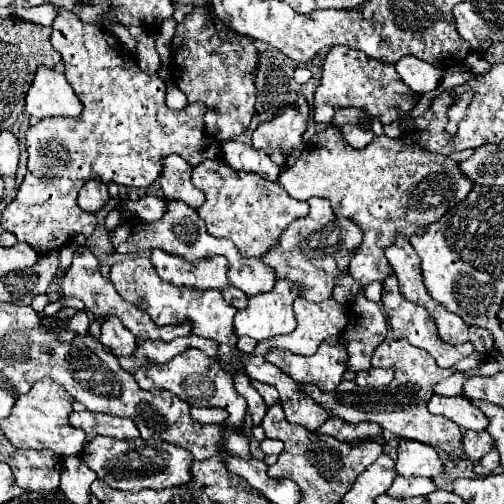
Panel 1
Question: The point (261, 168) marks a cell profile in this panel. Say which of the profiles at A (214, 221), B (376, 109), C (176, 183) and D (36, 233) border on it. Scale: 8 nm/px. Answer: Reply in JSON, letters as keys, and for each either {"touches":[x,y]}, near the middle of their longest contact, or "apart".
{"A":{"touches":[248,172]},"B":"apart","C":"apart","D":{"touches":[221,150]}}

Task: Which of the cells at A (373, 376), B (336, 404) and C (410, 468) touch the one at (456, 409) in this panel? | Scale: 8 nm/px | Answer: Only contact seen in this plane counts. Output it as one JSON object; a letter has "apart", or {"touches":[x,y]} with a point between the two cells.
{"A":"apart","B":{"touches":[442,416]},"C":"apart"}

